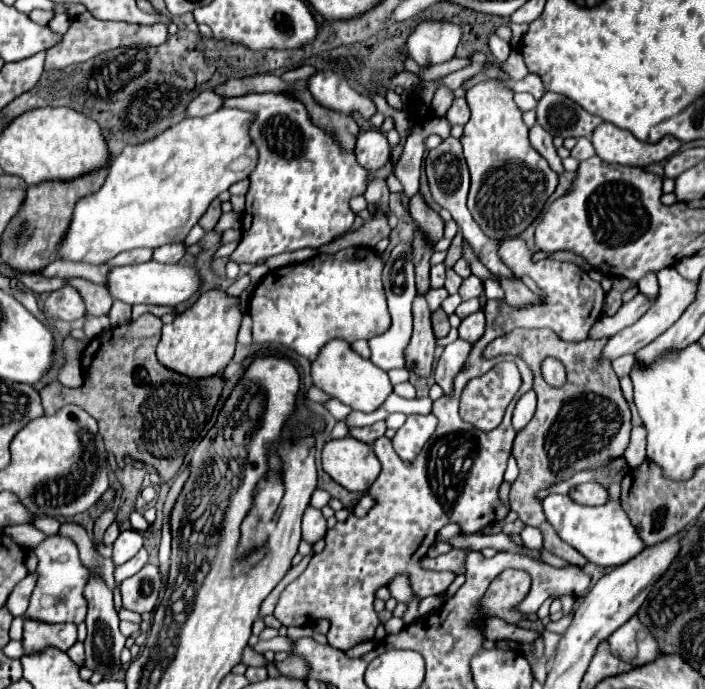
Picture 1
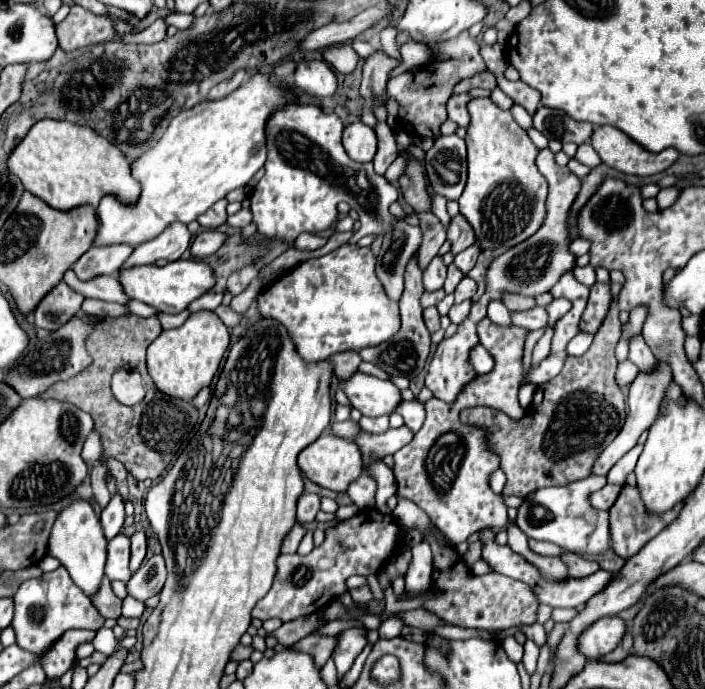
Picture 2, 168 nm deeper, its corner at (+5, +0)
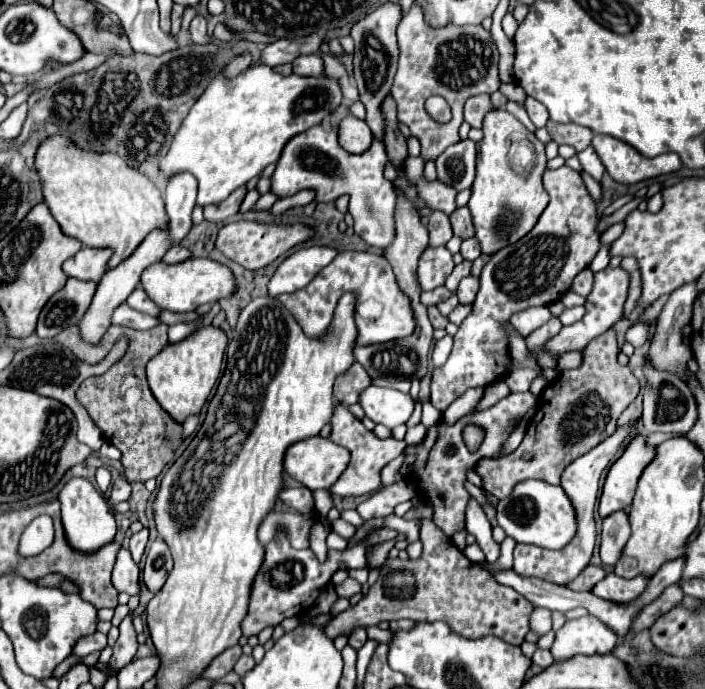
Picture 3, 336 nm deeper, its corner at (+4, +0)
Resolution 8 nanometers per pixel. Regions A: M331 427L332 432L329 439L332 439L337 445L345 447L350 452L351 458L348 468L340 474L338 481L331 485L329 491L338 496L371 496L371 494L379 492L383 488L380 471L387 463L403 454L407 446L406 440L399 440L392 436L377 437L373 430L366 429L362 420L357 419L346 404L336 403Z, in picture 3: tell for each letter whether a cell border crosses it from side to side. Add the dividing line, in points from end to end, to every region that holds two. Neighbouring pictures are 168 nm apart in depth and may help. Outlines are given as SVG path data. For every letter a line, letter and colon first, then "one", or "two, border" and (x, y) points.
A: one

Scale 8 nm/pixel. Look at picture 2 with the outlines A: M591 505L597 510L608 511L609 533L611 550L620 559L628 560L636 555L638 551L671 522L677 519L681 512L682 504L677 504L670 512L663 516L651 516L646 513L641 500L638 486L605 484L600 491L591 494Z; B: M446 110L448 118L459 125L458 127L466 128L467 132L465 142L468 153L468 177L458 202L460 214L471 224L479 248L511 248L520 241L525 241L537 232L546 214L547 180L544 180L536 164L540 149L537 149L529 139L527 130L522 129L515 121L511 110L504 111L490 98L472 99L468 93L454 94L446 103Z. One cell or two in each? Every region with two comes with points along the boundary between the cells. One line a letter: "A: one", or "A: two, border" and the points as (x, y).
A: two, border (624, 485), (616, 498), (608, 510)
B: two, border (472, 100), (466, 105), (469, 115), (469, 122), (466, 128)

